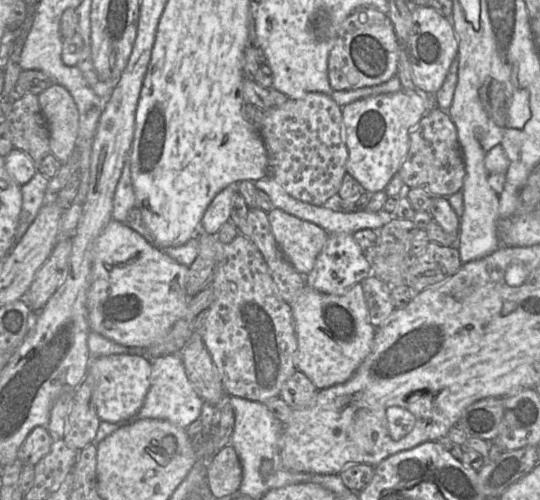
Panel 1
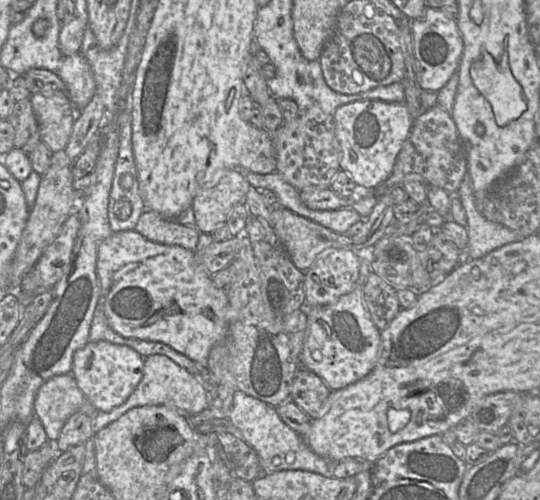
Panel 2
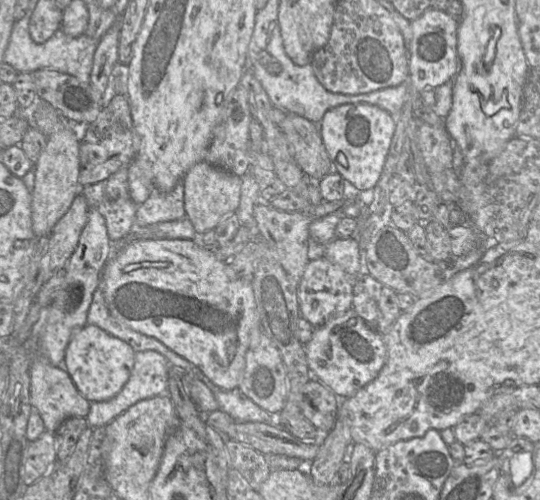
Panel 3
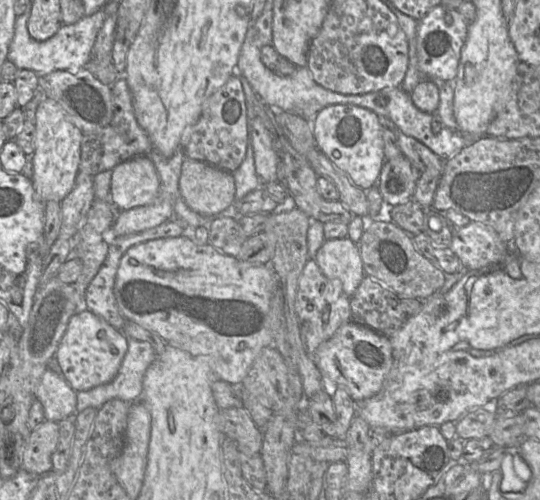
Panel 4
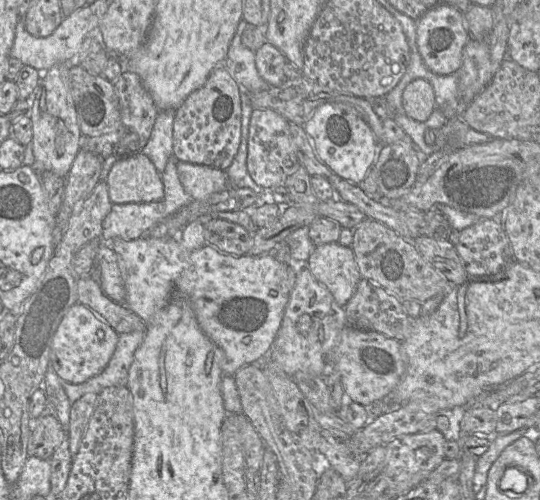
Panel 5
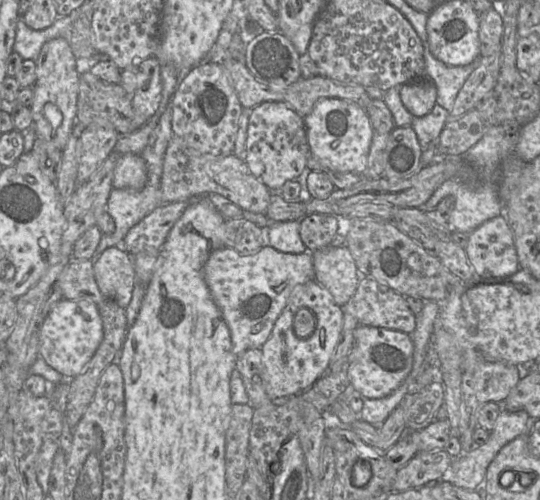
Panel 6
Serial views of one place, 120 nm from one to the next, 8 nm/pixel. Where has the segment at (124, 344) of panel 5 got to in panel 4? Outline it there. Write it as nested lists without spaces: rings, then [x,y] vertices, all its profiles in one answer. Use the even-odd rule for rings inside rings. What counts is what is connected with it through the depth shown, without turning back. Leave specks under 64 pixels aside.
[[[128,339],[128,350],[115,378],[90,390],[77,391],[77,412],[87,407],[98,409],[114,398],[129,403],[139,400],[143,390],[144,374],[157,355],[148,342]]]

